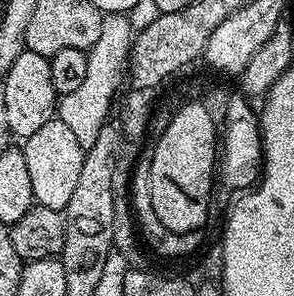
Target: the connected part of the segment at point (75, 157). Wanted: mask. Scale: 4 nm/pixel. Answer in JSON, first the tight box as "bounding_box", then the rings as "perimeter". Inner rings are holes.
{"bounding_box":[23,117,86,212],"perimeter":[[[55,117],[24,140],[23,150],[34,200],[42,207],[64,212],[67,201],[71,201],[71,193],[75,193],[75,185],[79,185],[79,173],[83,170],[86,148],[79,145],[79,137],[75,137],[75,133]]]}

